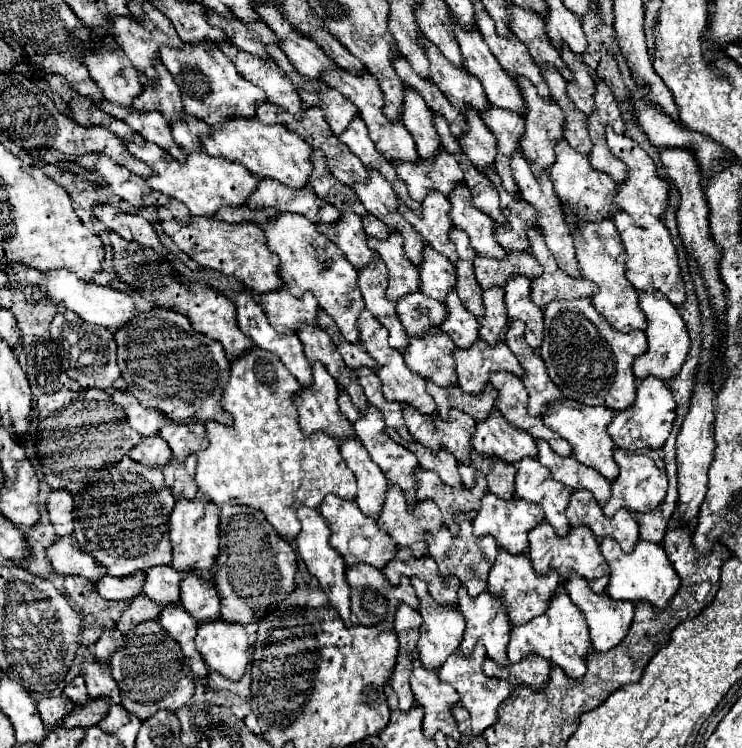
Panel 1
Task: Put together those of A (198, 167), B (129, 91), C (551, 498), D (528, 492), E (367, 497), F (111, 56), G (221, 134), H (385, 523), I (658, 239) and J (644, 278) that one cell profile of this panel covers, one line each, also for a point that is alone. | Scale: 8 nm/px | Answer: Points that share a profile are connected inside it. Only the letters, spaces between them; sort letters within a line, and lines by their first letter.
A
B F
C D
E
G
H
I J

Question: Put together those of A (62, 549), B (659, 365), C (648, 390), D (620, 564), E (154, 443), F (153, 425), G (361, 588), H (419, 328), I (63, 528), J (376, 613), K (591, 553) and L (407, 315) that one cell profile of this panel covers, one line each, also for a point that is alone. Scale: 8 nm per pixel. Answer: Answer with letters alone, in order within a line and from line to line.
A
B
C
D
E
F
G J
H L
I
K

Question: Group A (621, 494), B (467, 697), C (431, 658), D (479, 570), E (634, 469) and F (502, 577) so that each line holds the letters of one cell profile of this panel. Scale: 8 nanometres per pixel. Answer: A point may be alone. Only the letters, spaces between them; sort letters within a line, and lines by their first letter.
A E
B
C
D
F

